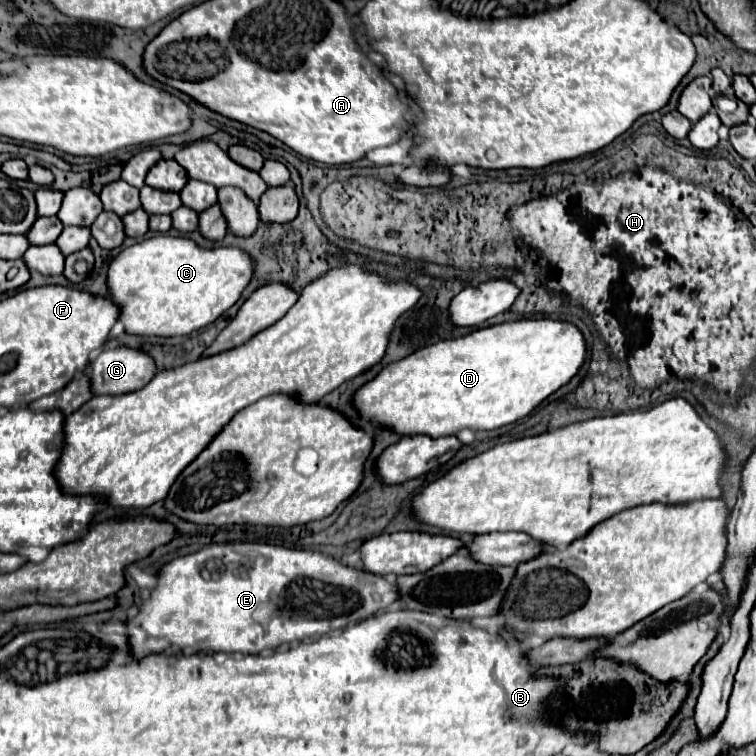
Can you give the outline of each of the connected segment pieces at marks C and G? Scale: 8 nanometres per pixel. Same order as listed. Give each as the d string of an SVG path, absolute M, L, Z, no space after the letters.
M158 235L118 253L108 269L110 299L120 305L126 333L174 337L214 323L254 279L254 257L238 247L206 249L188 237Z
M126 345L104 349L92 363L92 389L96 395L130 393L154 379L158 373L156 361L142 349Z

